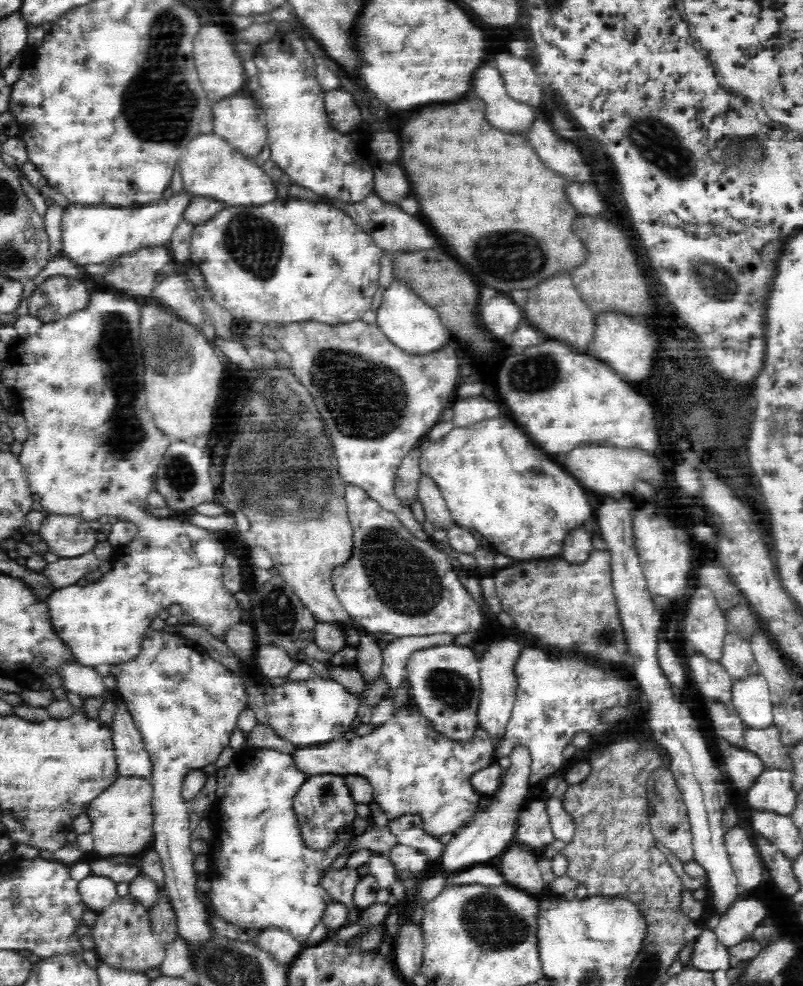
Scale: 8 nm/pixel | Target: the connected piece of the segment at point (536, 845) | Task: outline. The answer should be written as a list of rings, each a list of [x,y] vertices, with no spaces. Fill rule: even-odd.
[[[544,798],[530,799],[516,817],[516,844],[539,853],[554,843]]]

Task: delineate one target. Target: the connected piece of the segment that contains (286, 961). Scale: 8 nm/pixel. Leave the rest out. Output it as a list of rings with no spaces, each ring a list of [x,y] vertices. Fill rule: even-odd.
[[[266,928],[261,931],[256,941],[260,950],[267,952],[276,962],[289,966],[304,946],[296,937],[279,928]]]

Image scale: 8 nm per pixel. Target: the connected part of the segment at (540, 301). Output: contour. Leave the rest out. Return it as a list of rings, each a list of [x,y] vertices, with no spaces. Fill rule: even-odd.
[[[564,274],[552,276],[552,280],[532,288],[528,302],[520,302],[520,304],[526,304],[526,306],[523,306],[523,314],[532,323],[532,326],[536,326],[540,332],[544,332],[552,340],[566,342],[568,346],[576,348],[578,352],[586,352],[588,344],[594,340],[596,316],[582,302],[582,298],[576,292],[570,276],[564,276]]]

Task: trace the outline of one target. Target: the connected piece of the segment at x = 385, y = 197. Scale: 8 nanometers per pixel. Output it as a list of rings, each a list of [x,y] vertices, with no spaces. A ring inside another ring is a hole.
[[[394,164],[376,165],[376,188],[374,192],[386,203],[398,205],[404,198],[412,196],[412,186],[406,172]]]

